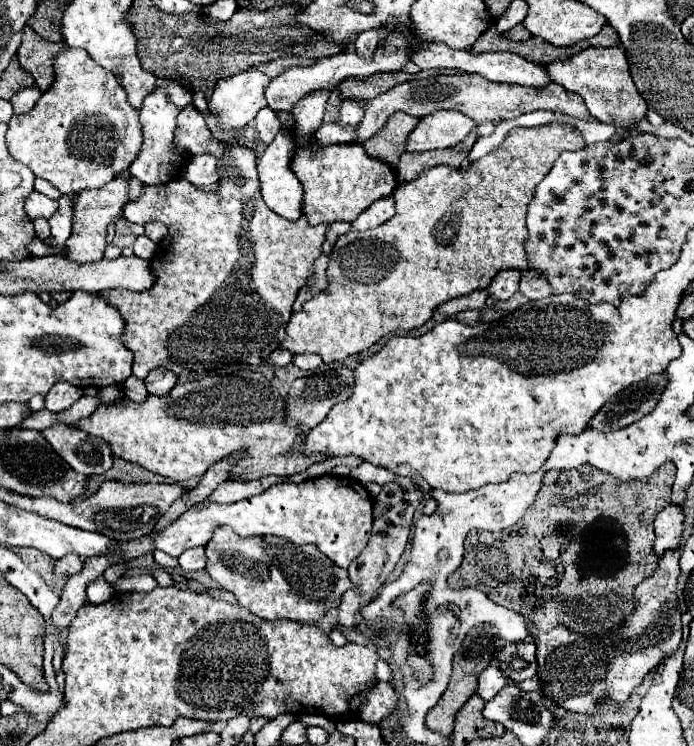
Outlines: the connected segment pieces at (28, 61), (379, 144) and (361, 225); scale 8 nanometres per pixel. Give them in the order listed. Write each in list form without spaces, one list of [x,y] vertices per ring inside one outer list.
[[[29,26],[23,28],[23,40],[17,50],[17,58],[21,68],[25,68],[25,72],[29,72],[35,78],[35,86],[41,92],[45,92],[55,80],[53,56],[59,54],[63,48],[65,44],[47,42],[39,34],[35,34]]]
[[[403,112],[391,114],[387,124],[363,144],[365,152],[371,158],[387,162],[391,168],[395,168],[395,164],[399,162],[399,156],[405,152],[407,136],[415,130],[417,122],[419,122],[417,118]]]
[[[389,196],[387,200],[377,200],[375,204],[371,204],[371,208],[367,208],[367,212],[363,212],[357,220],[353,220],[351,226],[355,230],[375,228],[375,226],[387,222],[393,214],[395,214],[395,200]]]

